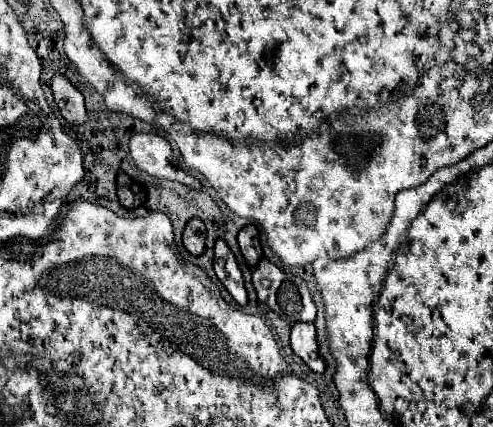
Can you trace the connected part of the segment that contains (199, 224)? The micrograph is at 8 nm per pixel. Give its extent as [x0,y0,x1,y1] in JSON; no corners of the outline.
[183,219,205,255]

